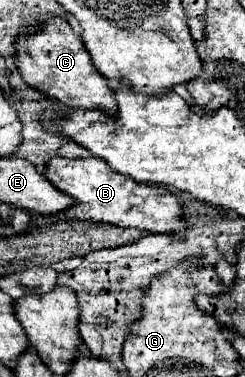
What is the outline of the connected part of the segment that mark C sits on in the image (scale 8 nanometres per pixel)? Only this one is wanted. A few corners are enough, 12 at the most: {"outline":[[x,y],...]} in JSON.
{"outline":[[65,18],[17,38],[23,80],[67,108],[115,114]]}

